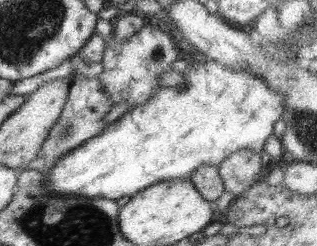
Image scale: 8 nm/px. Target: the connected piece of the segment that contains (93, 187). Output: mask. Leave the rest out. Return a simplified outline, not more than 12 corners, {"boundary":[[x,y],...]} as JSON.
{"boundary":[[187,58],[175,88],[47,170],[118,200],[263,151],[285,111],[263,76]]}

